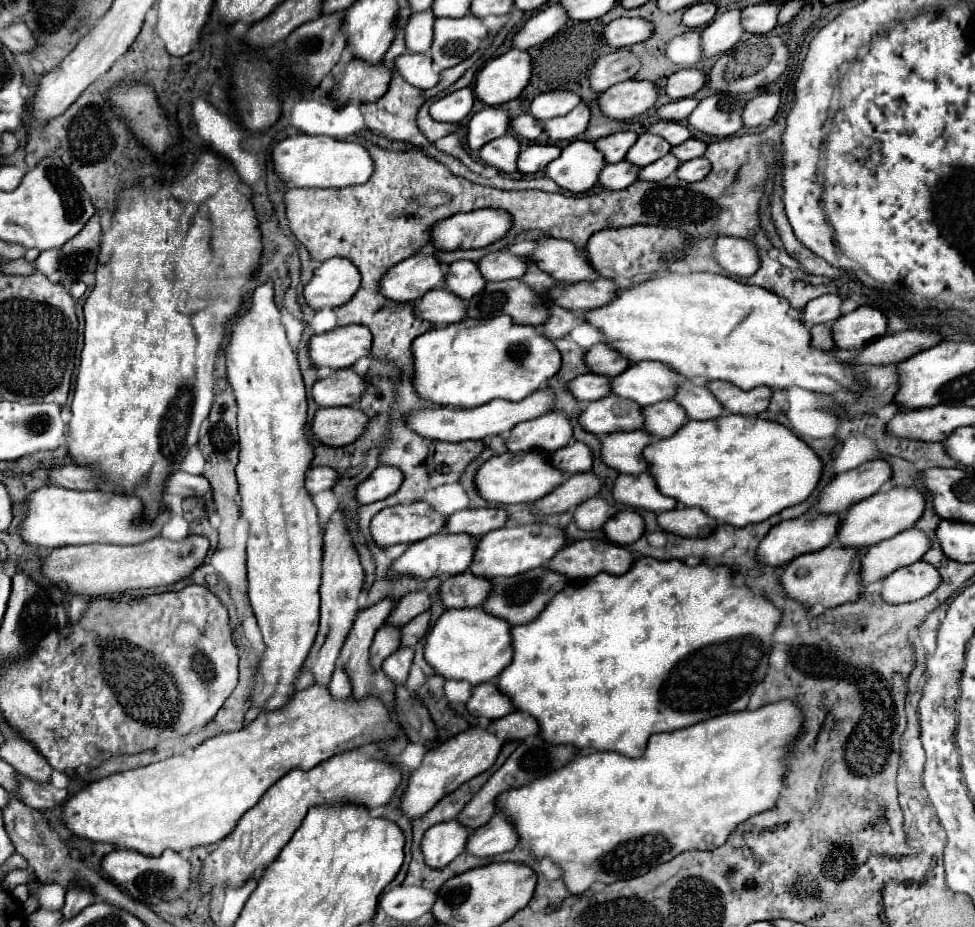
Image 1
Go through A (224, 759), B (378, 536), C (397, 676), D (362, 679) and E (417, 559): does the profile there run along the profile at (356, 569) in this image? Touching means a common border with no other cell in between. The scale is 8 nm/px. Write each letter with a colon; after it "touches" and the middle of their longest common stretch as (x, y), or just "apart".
A: touches (312, 684)
B: apart
C: apart
D: touches (347, 634)
E: apart

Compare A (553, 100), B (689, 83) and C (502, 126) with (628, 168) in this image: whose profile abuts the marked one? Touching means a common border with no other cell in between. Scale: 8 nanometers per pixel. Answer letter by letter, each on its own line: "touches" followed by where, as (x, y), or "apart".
A: apart
B: apart
C: apart

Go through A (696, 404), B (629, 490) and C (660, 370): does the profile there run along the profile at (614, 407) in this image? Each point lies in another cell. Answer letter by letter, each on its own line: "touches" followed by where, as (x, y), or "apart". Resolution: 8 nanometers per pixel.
A: apart
B: apart
C: touches (628, 398)

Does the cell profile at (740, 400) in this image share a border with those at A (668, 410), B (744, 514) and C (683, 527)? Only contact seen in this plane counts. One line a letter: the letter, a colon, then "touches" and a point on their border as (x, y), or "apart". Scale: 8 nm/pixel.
A: apart
B: touches (743, 414)
C: apart

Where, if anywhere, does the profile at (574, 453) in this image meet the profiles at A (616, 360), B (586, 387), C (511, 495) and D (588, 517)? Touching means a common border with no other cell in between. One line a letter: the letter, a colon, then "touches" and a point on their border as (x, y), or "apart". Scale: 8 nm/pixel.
A: apart
B: apart
C: touches (556, 467)
D: apart

